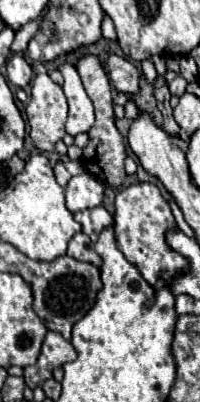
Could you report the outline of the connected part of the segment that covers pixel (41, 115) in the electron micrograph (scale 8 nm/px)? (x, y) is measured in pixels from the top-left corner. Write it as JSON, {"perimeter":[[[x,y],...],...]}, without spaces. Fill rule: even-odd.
{"perimeter":[[[47,73],[33,79],[25,111],[31,125],[29,137],[33,145],[41,151],[53,151],[55,143],[67,133],[68,104],[63,89],[53,83]]]}

